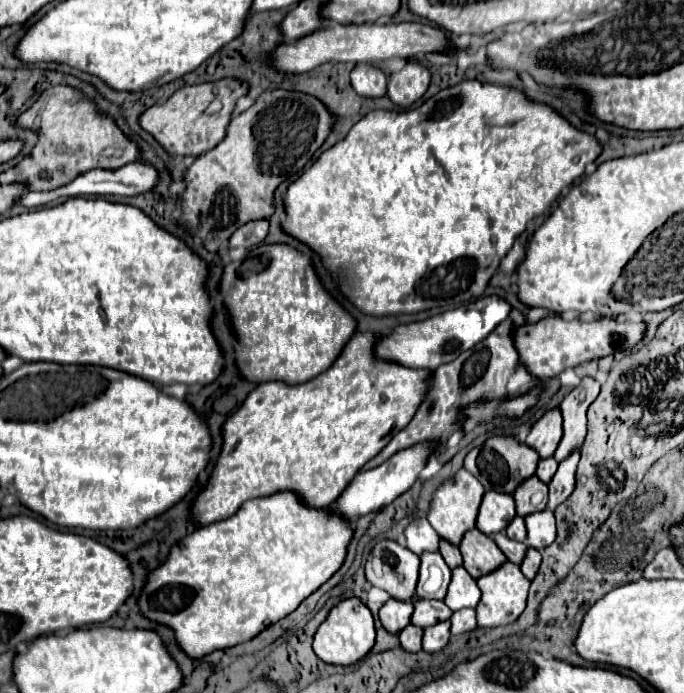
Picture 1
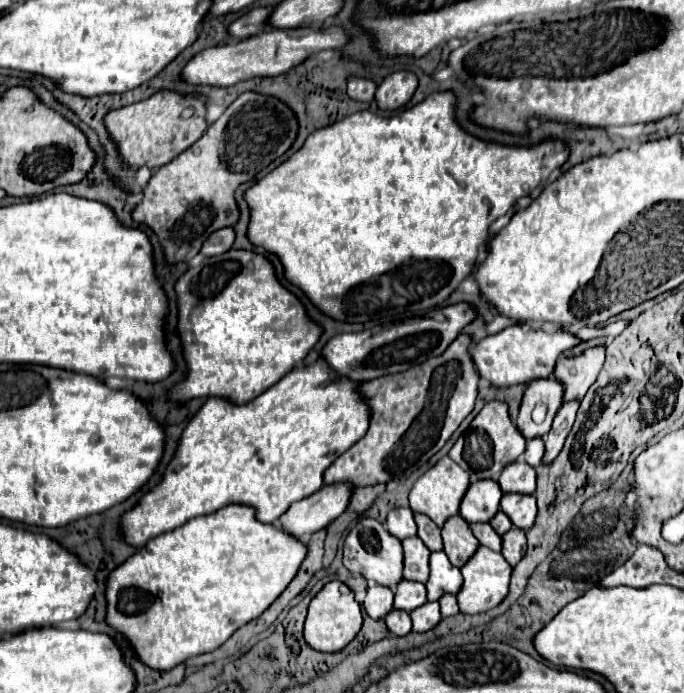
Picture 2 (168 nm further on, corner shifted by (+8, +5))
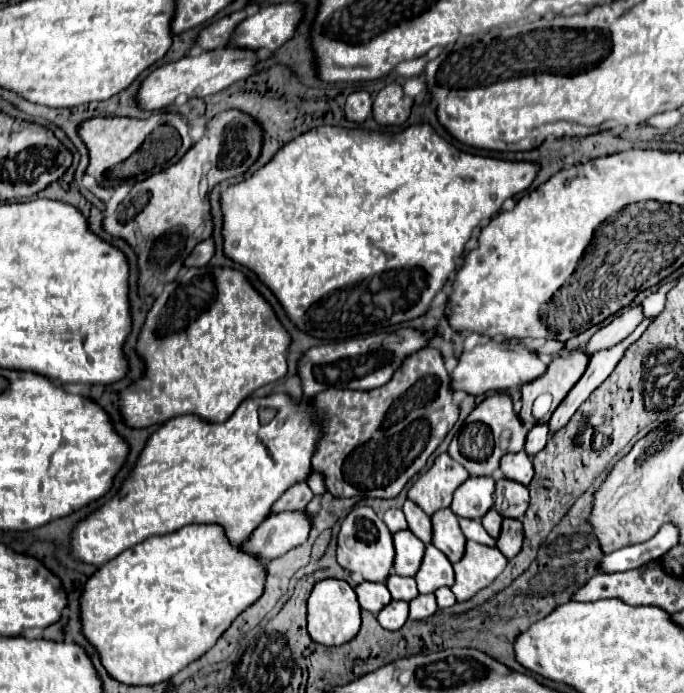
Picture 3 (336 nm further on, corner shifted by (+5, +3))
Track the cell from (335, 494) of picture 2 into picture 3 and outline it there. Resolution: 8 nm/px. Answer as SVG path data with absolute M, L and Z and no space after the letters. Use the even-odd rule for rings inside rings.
M305 510L271 514L267 520L263 520L263 524L259 524L255 536L251 536L243 548L255 556L261 556L263 560L279 558L309 538L311 524L313 518Z

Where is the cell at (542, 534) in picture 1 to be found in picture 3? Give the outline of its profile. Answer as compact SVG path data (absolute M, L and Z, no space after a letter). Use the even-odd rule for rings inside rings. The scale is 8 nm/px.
M497 478L493 508L503 518L521 520L529 508L529 490L519 482L513 482L507 478Z

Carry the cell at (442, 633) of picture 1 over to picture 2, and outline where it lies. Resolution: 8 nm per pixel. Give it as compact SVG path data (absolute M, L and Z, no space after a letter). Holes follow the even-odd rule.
M426 602L424 606L416 608L410 612L412 618L412 630L414 632L426 632L432 626L436 626L436 622L440 622L440 606L436 602Z

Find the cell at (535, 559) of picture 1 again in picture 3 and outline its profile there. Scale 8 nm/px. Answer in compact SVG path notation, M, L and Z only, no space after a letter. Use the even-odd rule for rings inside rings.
M503 520L501 536L497 538L497 548L505 558L515 558L523 548L523 524L521 520Z

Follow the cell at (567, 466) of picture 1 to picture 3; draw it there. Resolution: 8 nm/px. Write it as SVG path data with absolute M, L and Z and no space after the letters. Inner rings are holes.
M643 320L639 324L639 328L629 336L629 340L623 340L623 344L617 344L615 348L609 348L609 350L603 350L603 352L597 352L591 360L589 360L589 366L585 370L585 374L579 378L579 382L573 386L573 390L567 394L567 398L559 404L559 408L553 412L551 420L549 420L549 430L551 434L559 432L561 428L565 428L571 420L571 416L577 412L577 408L587 400L587 396L613 372L615 364L621 360L627 344L631 344L631 340L637 340L647 322L651 320Z

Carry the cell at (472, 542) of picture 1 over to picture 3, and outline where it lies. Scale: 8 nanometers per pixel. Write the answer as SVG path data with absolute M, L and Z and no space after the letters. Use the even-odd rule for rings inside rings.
M445 508L443 512L435 512L433 522L433 546L437 546L453 564L459 562L465 554L467 538L461 532L457 516Z

